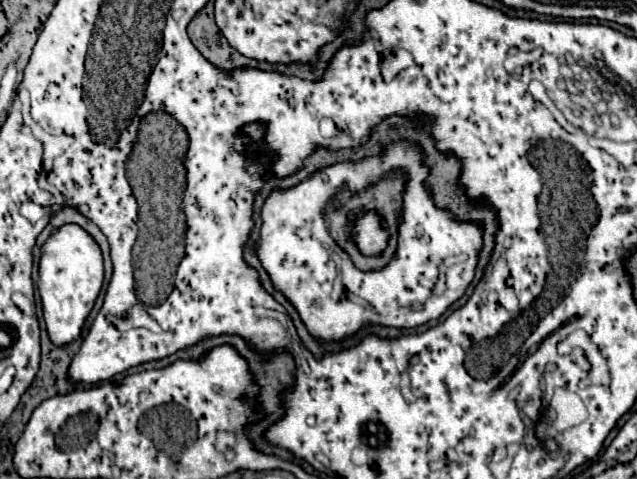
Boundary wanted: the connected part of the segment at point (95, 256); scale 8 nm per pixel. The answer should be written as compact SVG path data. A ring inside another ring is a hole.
M66 223L50 233L46 243L42 245L42 257L38 265L40 283L38 293L42 299L44 321L48 327L48 335L54 345L62 347L80 337L82 325L88 313L94 307L94 301L100 295L104 281L102 267L102 251L92 235L88 235L80 225Z

